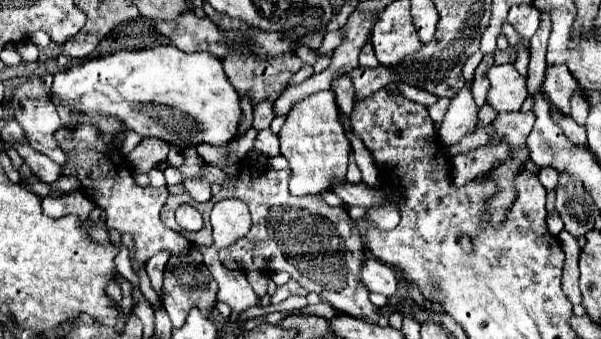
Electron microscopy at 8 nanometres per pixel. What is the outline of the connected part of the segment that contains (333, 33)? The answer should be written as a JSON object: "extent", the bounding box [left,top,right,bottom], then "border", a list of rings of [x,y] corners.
{"extent":[312,30,341,56],"border":[[[329,30],[323,35],[323,43],[317,51],[312,51],[316,56],[316,53],[327,53],[327,50],[335,50],[337,45],[339,45],[339,35],[341,35],[340,30]]]}

